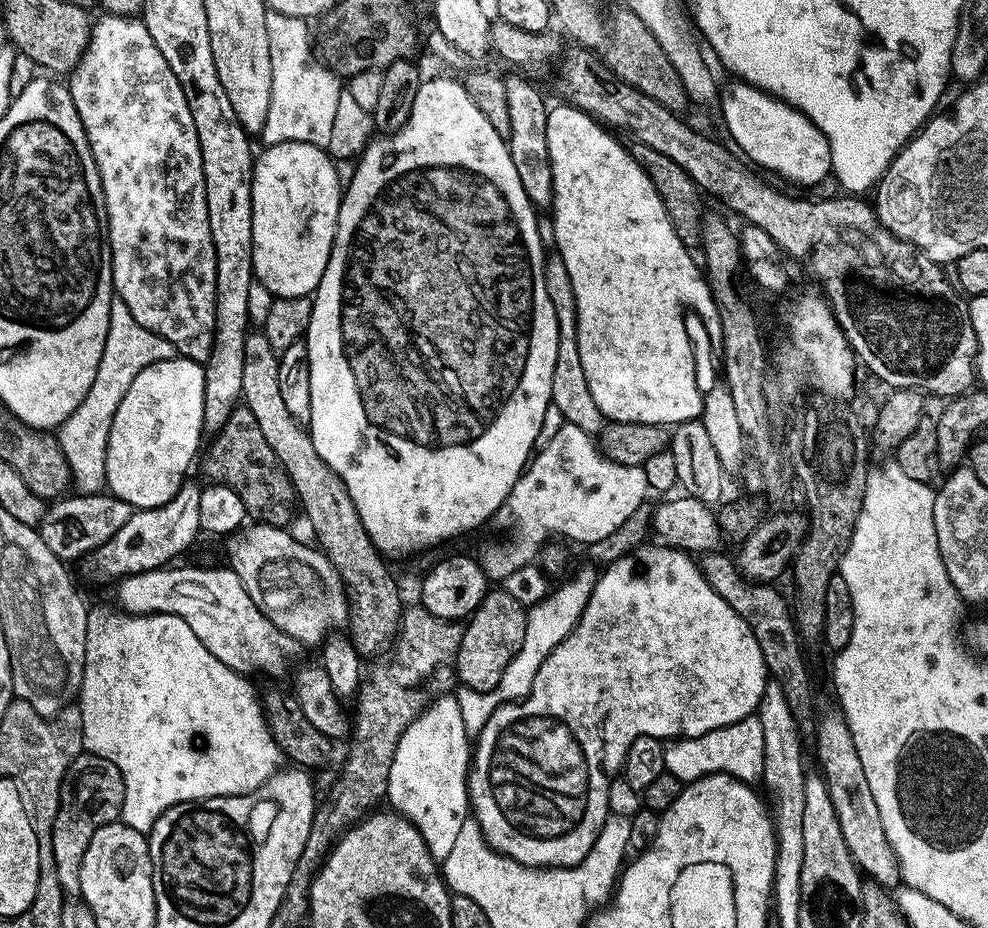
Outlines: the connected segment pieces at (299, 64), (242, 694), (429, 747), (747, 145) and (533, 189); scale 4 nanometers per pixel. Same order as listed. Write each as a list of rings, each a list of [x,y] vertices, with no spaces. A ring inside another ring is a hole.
[[[268,12],[266,18],[267,41],[270,42],[270,106],[266,114],[264,128],[258,133],[265,145],[282,142],[310,142],[314,146],[327,149],[330,130],[334,126],[334,113],[338,111],[338,98],[342,91],[341,77],[331,72],[314,51],[314,36],[308,33],[309,21],[290,18],[286,14]]]
[[[104,608],[97,612],[96,609],[89,611],[86,626],[86,662],[78,693],[78,705],[82,714],[83,747],[91,755],[101,756],[111,762],[124,780],[124,801],[120,807],[122,823],[147,834],[152,831],[156,819],[170,806],[191,800],[205,800],[211,796],[239,796],[241,792],[252,792],[255,788],[261,788],[281,767],[282,753],[270,734],[268,723],[264,721],[264,710],[258,699],[258,692],[244,681],[247,679],[241,673],[218,662],[218,658],[214,658],[214,654],[210,654],[210,650],[206,650],[206,646],[198,642],[194,630],[190,630],[190,626],[186,626],[182,618],[171,616],[169,612],[134,616],[120,610],[115,611],[107,612]]]
[[[455,695],[433,699],[399,739],[387,780],[387,801],[422,834],[430,854],[443,861],[470,814],[468,770],[472,744]]]
[[[732,82],[728,89],[723,89],[718,108],[724,111],[724,124],[732,135],[731,143],[737,149],[744,148],[743,155],[753,165],[761,164],[756,166],[761,169],[769,168],[782,179],[803,186],[821,183],[830,176],[830,142],[826,142],[822,130],[818,130],[818,126],[814,126],[814,122],[810,122],[806,114],[802,114],[785,100],[779,100],[752,84]]]
[[[512,74],[516,76],[507,77],[507,105],[510,109],[511,134],[508,137],[511,157],[514,160],[515,170],[518,171],[518,178],[522,179],[522,186],[530,198],[533,207],[538,210],[549,209],[553,200],[553,170],[549,160],[548,143],[546,142],[546,122],[548,121],[548,104],[545,103],[537,88],[526,79],[525,75]]]

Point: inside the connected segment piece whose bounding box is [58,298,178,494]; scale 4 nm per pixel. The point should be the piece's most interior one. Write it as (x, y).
(129, 348)

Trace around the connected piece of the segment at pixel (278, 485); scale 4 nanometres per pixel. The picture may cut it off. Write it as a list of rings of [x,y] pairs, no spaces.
[[[237,406],[221,426],[219,432],[211,437],[212,445],[203,453],[204,472],[209,481],[234,490],[242,498],[244,511],[253,521],[261,524],[288,526],[292,515],[298,512],[298,497],[287,472],[281,467],[274,450],[262,438],[254,414],[243,406]]]

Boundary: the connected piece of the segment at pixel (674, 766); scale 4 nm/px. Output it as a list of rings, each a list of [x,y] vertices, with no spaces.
[[[753,714],[742,722],[734,722],[725,728],[710,730],[701,736],[689,736],[669,743],[664,749],[664,766],[667,772],[674,774],[682,782],[691,782],[709,776],[712,772],[725,772],[727,776],[735,776],[746,784],[755,785],[764,775],[764,747],[759,715]]]

